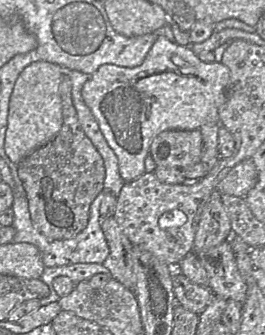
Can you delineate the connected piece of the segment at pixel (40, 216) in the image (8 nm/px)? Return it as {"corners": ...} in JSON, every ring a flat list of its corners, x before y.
{"corners":[[65,75,61,80,59,92,63,115,63,124,60,131,54,139,36,149,18,163,17,169,18,177,27,198,31,221,40,233,49,240,71,239,86,228,91,203,104,190,105,180,104,161,81,127,72,100,71,82]]}

